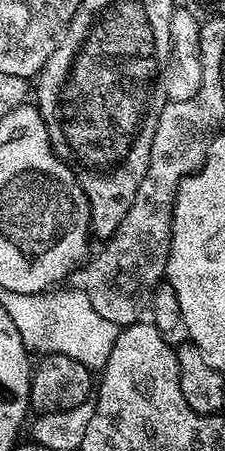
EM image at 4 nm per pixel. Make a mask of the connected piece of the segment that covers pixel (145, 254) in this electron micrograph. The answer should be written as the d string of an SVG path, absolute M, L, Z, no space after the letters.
M148 167L139 192L135 192L135 200L131 200L131 208L127 208L127 216L123 216L123 224L119 224L110 238L104 239L105 247L97 255L94 253L80 271L79 286L87 300L91 300L91 308L119 328L138 321L157 285L160 282L162 285L173 239L173 201L183 179L179 172L157 172L157 168Z

